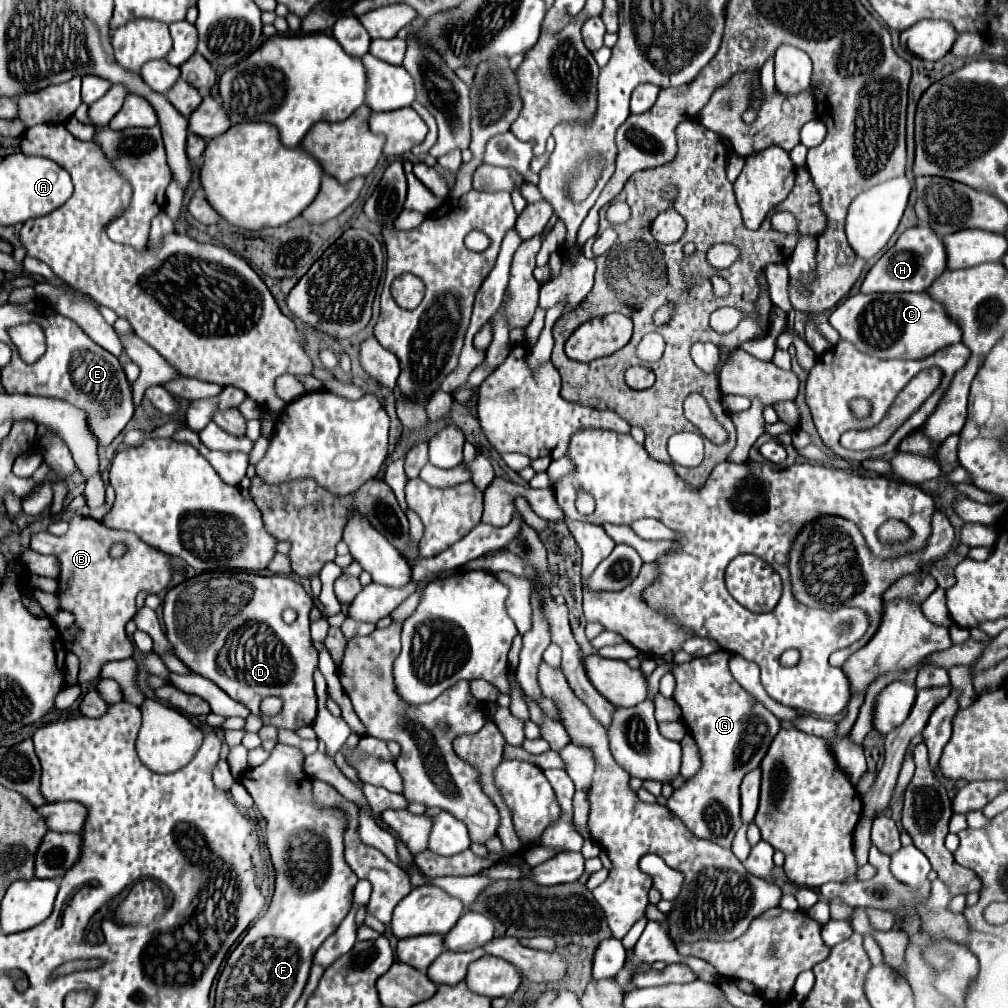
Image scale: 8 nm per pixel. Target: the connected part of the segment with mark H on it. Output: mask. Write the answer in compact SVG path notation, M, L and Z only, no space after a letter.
M927 226L907 228L893 248L889 248L877 264L867 272L861 292L925 292L939 274L945 270L945 246L941 238Z

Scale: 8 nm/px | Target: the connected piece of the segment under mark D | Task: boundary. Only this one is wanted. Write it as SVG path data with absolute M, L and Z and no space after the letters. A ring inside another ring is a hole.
M203 572L177 584L175 588L169 588L163 606L165 622L173 614L173 622L169 622L173 652L191 672L215 682L221 690L243 702L251 714L257 716L261 716L259 704L265 696L279 696L283 700L283 710L277 716L265 716L265 724L283 726L289 730L313 724L317 716L317 696L313 686L317 650L311 646L309 636L309 610L313 608L313 600L299 582L279 574L257 576L249 572ZM285 608L293 608L297 612L297 620L293 624L283 622L281 614Z

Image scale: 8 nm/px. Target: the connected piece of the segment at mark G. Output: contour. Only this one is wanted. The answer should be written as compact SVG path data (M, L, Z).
M715 652L679 664L672 671L676 681L673 698L681 706L683 720L699 746L703 766L667 800L667 808L675 812L697 838L711 840L723 848L731 848L741 826L739 784L747 772L761 764L781 728L779 720L735 682L727 666L729 656L731 654Z

